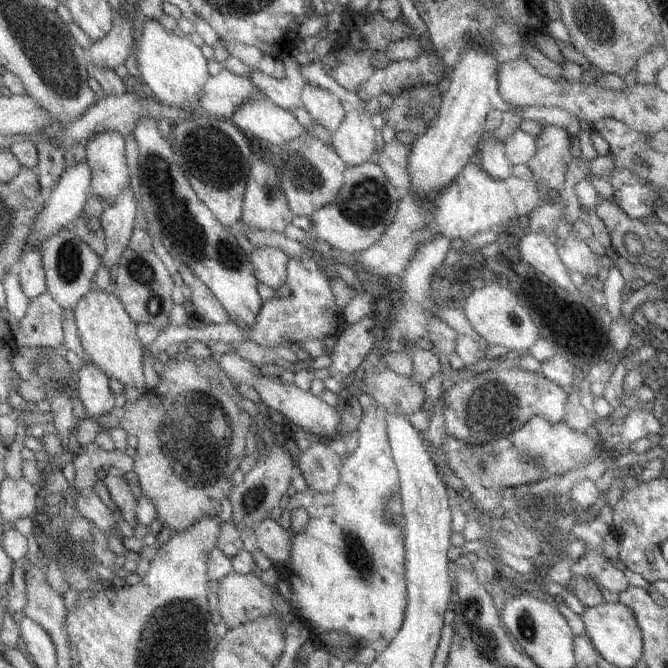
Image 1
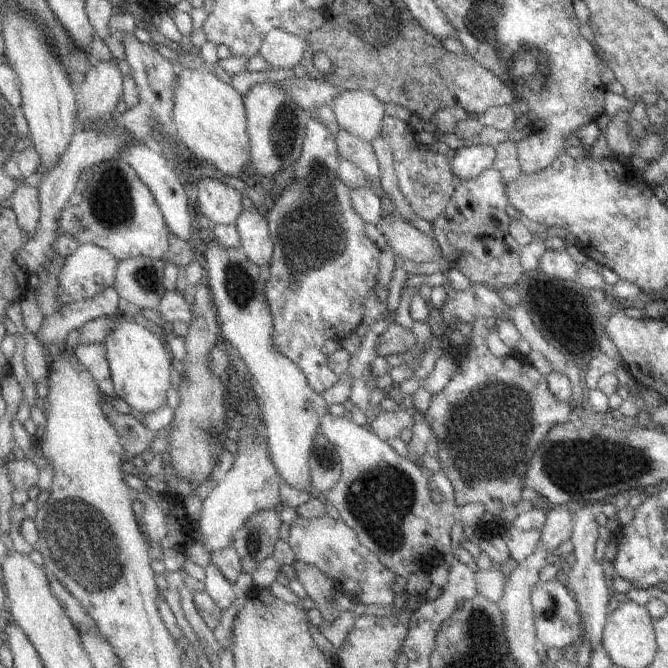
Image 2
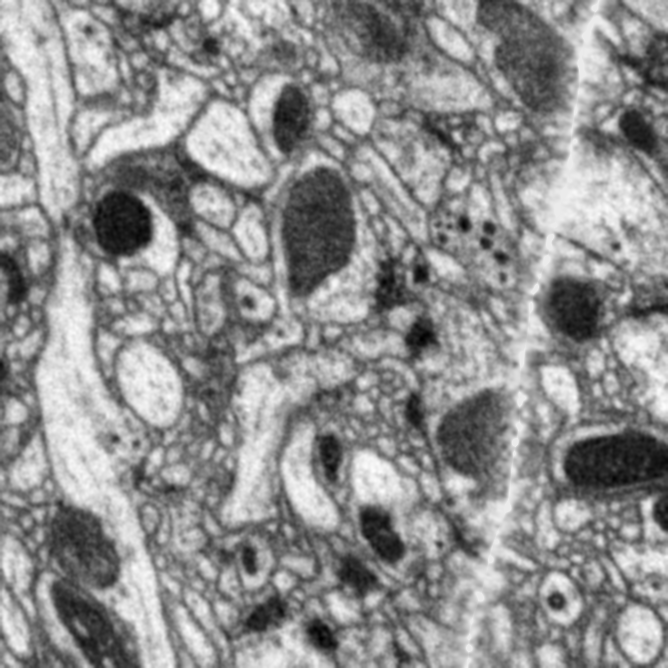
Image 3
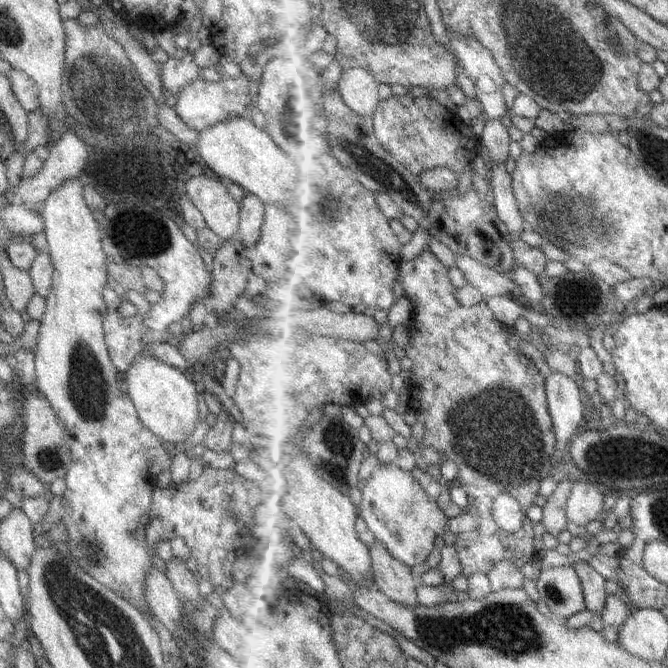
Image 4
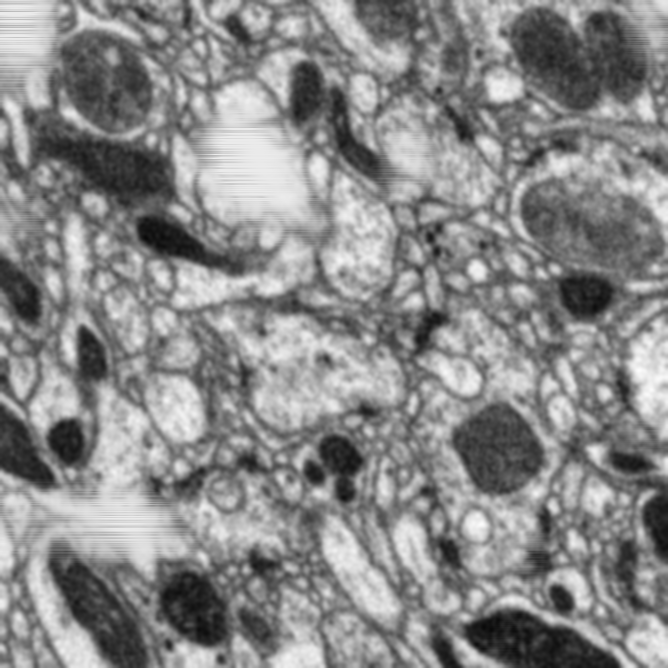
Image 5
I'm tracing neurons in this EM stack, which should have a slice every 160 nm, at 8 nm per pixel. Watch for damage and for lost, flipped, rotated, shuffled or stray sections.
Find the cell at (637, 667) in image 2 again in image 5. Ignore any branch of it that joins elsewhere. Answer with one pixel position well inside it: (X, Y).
(648, 640)

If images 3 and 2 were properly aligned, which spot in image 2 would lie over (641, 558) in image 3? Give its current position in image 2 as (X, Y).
(640, 564)

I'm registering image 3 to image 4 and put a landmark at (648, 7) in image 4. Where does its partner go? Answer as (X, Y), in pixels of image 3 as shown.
(649, 7)

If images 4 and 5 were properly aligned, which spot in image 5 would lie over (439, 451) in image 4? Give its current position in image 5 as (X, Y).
(439, 457)

